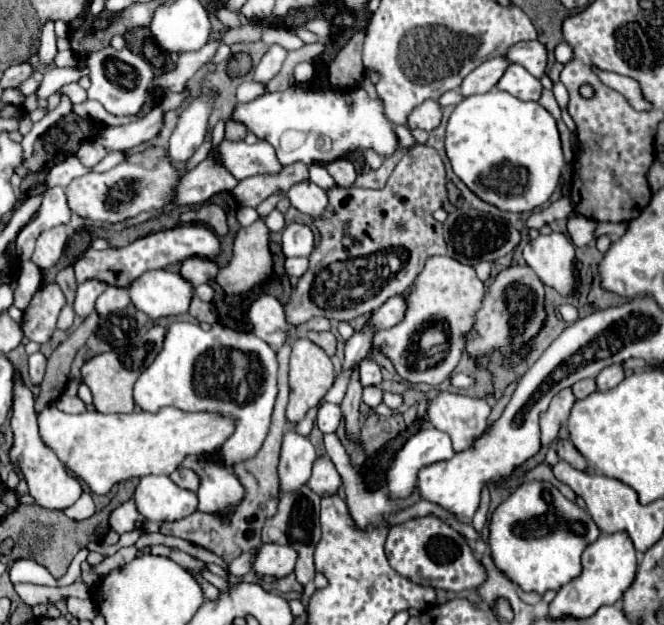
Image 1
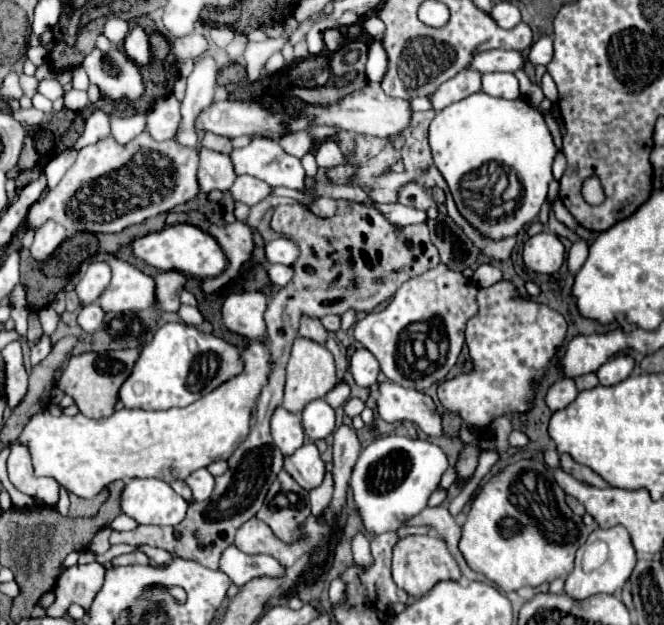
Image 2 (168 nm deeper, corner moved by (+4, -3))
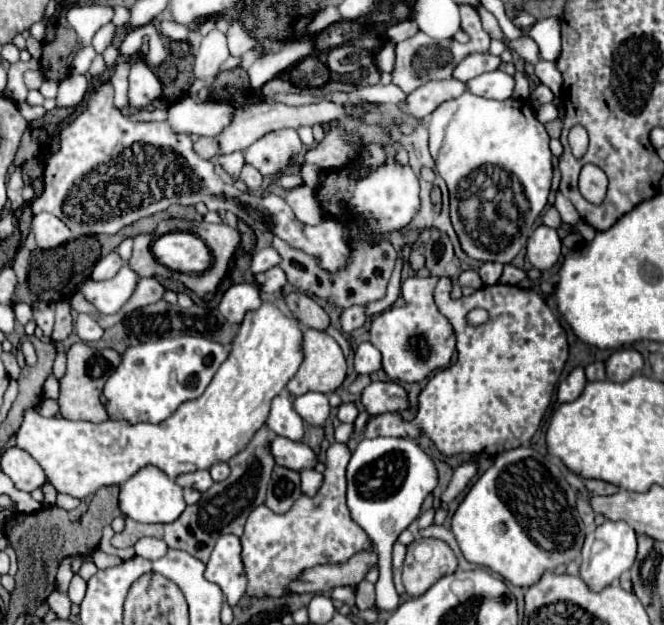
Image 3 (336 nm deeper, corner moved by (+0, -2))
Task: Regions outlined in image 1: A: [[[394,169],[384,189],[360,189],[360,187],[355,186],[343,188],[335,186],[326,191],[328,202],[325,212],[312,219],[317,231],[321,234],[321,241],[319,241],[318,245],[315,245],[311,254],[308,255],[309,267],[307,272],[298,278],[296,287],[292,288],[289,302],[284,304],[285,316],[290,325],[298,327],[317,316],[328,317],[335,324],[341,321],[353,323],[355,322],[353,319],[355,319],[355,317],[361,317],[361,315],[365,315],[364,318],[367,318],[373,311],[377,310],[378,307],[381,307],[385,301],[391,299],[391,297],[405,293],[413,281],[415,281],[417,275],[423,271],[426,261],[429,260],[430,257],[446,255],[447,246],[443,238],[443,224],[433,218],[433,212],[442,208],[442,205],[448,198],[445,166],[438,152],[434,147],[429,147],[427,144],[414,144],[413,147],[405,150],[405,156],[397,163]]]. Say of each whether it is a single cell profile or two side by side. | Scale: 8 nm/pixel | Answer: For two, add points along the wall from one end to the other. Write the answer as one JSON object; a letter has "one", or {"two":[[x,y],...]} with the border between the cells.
{"A":"one"}

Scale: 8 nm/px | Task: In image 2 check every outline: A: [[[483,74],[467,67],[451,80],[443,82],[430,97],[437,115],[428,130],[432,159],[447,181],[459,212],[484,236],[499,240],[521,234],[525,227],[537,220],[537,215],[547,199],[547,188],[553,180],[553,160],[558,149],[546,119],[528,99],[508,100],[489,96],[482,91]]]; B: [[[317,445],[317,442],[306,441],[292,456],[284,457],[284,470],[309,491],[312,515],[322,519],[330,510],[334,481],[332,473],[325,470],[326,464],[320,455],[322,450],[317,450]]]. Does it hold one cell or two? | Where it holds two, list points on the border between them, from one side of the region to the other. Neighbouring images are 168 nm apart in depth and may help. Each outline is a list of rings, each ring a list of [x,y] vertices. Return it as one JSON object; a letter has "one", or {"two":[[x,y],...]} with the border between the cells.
{"A":{"two":[[482,91],[476,91],[469,96],[454,101],[437,112]]},"B":{"two":[[328,472],[320,484],[309,491]]}}

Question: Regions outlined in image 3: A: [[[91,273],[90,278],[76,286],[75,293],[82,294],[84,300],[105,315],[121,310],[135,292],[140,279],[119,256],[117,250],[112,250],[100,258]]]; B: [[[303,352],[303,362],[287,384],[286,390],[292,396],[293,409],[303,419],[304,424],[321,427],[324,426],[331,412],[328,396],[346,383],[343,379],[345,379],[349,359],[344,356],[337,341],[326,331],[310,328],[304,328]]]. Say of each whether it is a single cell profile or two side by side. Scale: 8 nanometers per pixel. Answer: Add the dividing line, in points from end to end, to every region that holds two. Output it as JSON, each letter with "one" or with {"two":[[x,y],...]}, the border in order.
{"A":{"two":[[126,264],[109,278],[102,280],[89,278]]},"B":{"two":[[328,395],[323,392],[309,390],[292,398]]}}

